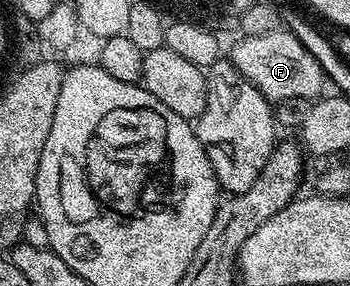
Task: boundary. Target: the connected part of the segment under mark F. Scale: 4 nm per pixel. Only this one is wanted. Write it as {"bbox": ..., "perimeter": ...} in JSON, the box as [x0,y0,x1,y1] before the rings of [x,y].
{"bbox":[228,30,328,102],"perimeter":[[[289,30],[259,36],[242,36],[239,41],[228,53],[229,59],[240,70],[240,74],[248,78],[248,82],[255,84],[266,95],[267,100],[277,102],[284,98],[303,96],[316,101],[323,95],[322,87],[327,86],[328,79],[320,62]]]}

